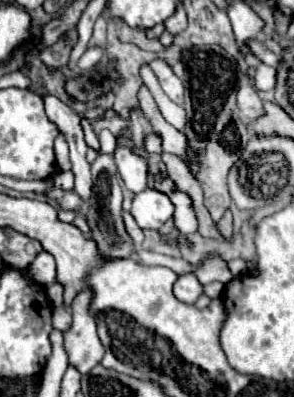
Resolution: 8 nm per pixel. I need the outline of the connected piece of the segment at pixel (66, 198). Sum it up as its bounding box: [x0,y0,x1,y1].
[48,179,82,211]

